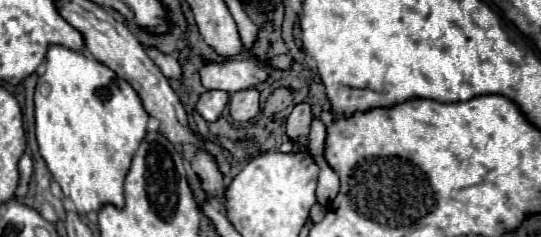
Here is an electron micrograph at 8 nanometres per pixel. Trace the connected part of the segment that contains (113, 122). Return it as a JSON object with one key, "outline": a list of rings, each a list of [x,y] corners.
{"outline":[[[49,46],[45,56],[45,72],[35,86],[35,132],[39,152],[53,176],[61,186],[63,196],[71,198],[79,214],[99,210],[103,204],[123,206],[123,180],[131,166],[131,158],[147,132],[149,114],[145,112],[139,94],[121,80],[109,66],[97,62],[87,52],[75,52],[65,46]]]}

